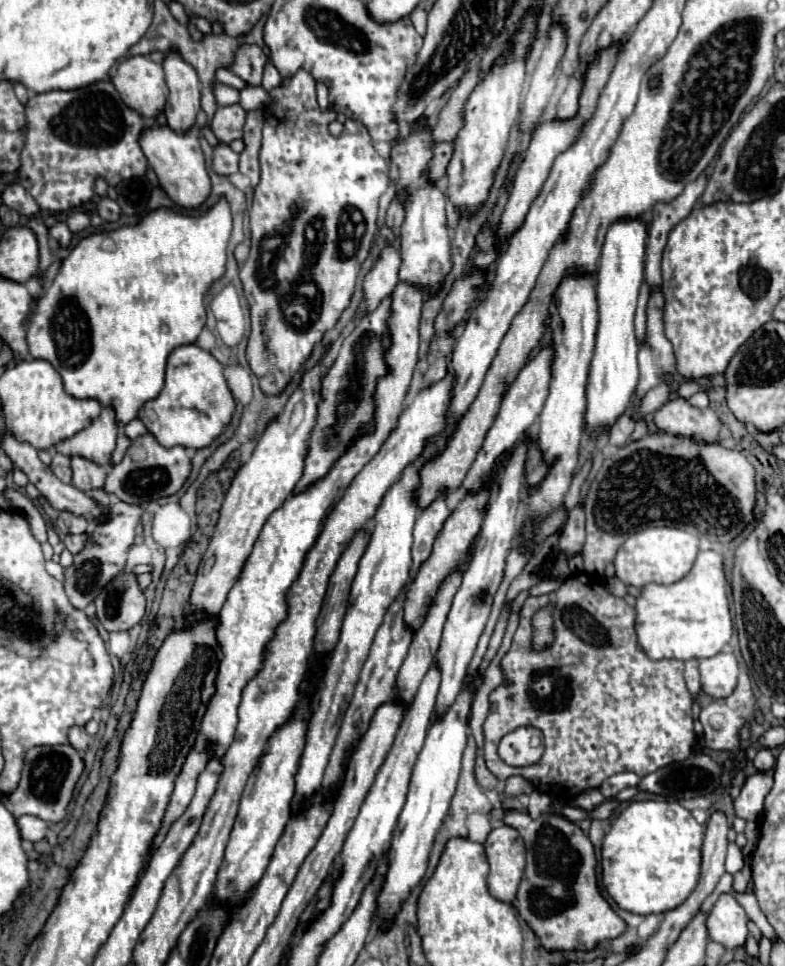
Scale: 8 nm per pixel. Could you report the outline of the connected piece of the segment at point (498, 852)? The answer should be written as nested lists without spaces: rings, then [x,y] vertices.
[[[499,825],[489,833],[485,853],[491,867],[489,893],[499,901],[513,903],[525,869],[525,845],[521,835],[509,825]]]

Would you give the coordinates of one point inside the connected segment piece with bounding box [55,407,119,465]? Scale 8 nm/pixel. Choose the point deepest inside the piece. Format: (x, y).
(96, 443)

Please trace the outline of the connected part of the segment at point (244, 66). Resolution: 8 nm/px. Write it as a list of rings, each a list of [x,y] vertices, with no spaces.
[[[243,45],[235,55],[235,63],[231,65],[231,71],[237,77],[241,77],[247,85],[257,87],[261,85],[265,63],[267,63],[267,57],[257,45]]]

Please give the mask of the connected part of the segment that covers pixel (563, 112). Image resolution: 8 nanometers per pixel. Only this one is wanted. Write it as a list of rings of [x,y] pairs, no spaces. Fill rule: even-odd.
[[[577,75],[569,77],[567,91],[563,93],[563,97],[559,99],[559,105],[557,105],[557,117],[559,119],[569,119],[569,117],[573,117],[577,113],[579,91],[581,91],[581,79]]]

